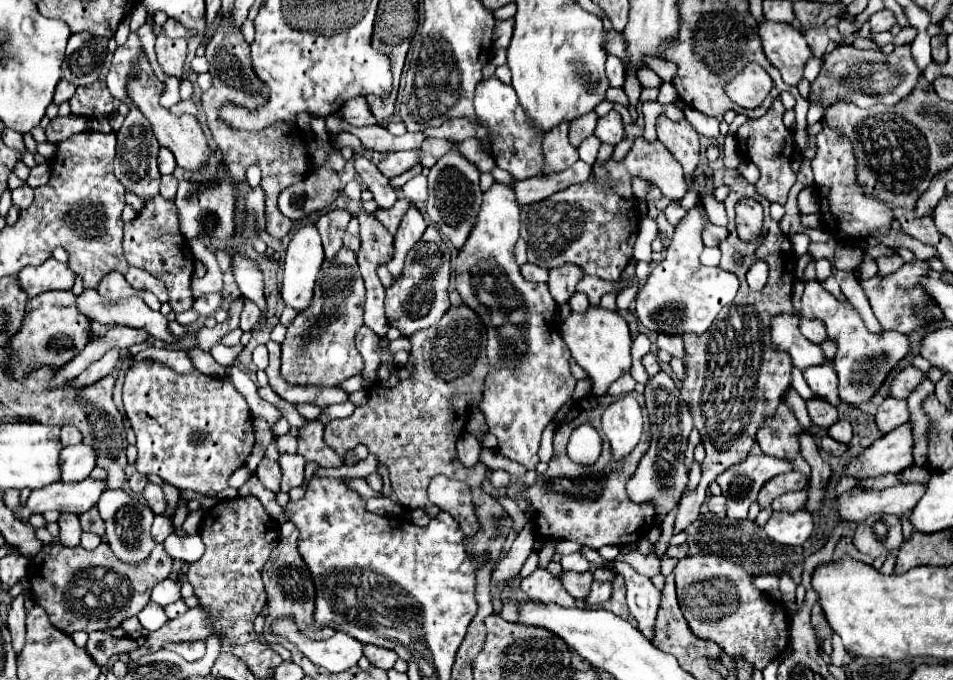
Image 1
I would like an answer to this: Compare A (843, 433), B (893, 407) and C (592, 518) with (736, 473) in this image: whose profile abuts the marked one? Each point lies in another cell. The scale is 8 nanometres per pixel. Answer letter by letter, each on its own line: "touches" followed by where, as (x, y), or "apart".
A: apart
B: apart
C: apart

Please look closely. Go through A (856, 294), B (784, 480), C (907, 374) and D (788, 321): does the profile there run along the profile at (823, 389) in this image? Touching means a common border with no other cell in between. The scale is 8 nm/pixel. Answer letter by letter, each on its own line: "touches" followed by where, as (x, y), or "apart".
A: apart
B: apart
C: apart
D: touches (814, 365)

